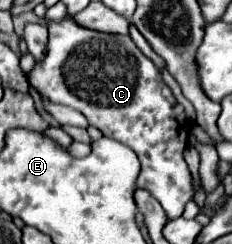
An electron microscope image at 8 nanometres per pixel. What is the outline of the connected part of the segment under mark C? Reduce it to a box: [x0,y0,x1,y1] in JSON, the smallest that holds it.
[28,17,192,219]

